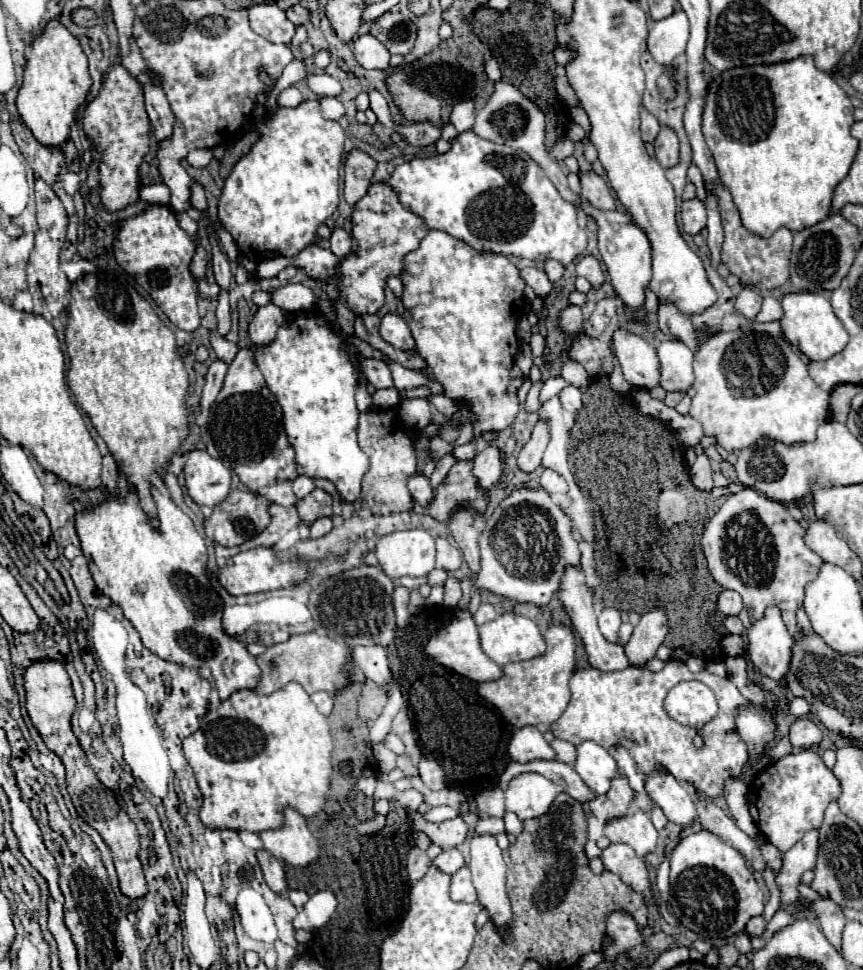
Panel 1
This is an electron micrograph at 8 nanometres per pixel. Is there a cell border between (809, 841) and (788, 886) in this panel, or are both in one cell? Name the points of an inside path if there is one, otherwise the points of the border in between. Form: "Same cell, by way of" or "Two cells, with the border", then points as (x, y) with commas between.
Same cell, by way of (805, 855)

